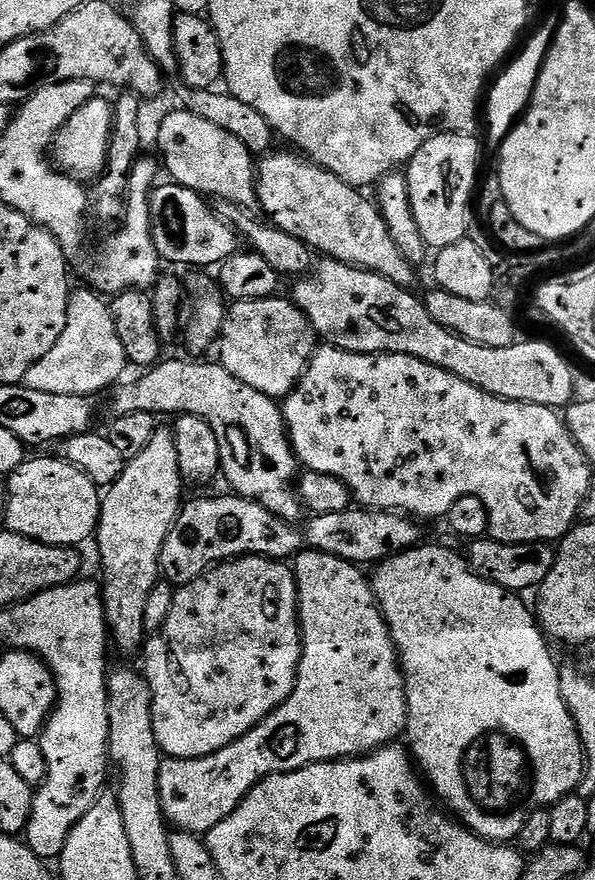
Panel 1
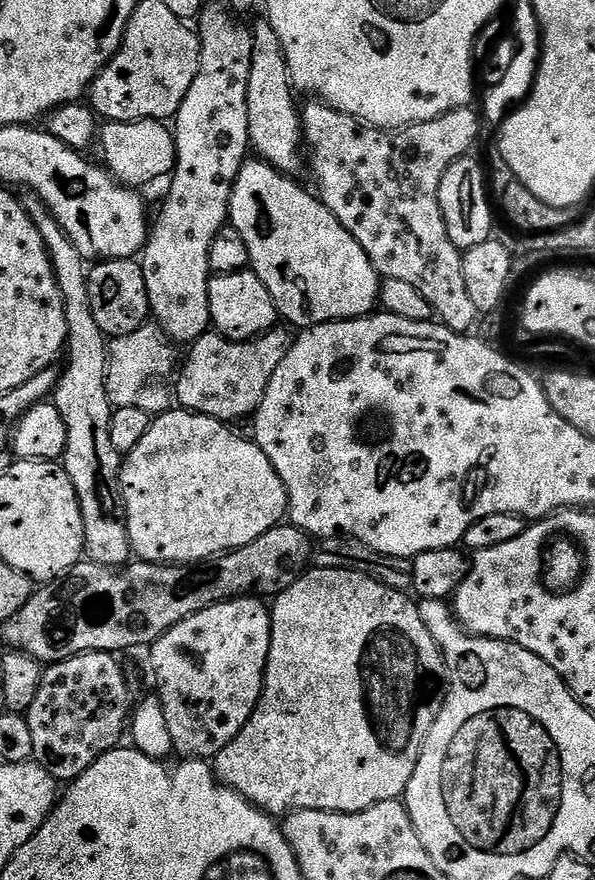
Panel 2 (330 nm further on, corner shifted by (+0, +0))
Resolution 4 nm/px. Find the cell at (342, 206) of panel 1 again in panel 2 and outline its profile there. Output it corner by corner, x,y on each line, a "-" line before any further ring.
260,18
256,25
251,25
252,57
250,58
250,86
246,90
246,110
248,111
248,143
251,151
259,159
265,160
273,168
285,174
296,174
302,164
302,156
296,151
302,148
302,112
296,108
297,97
288,79
288,63
282,50
282,42
278,42
278,34
274,34
274,26
270,26
267,18

